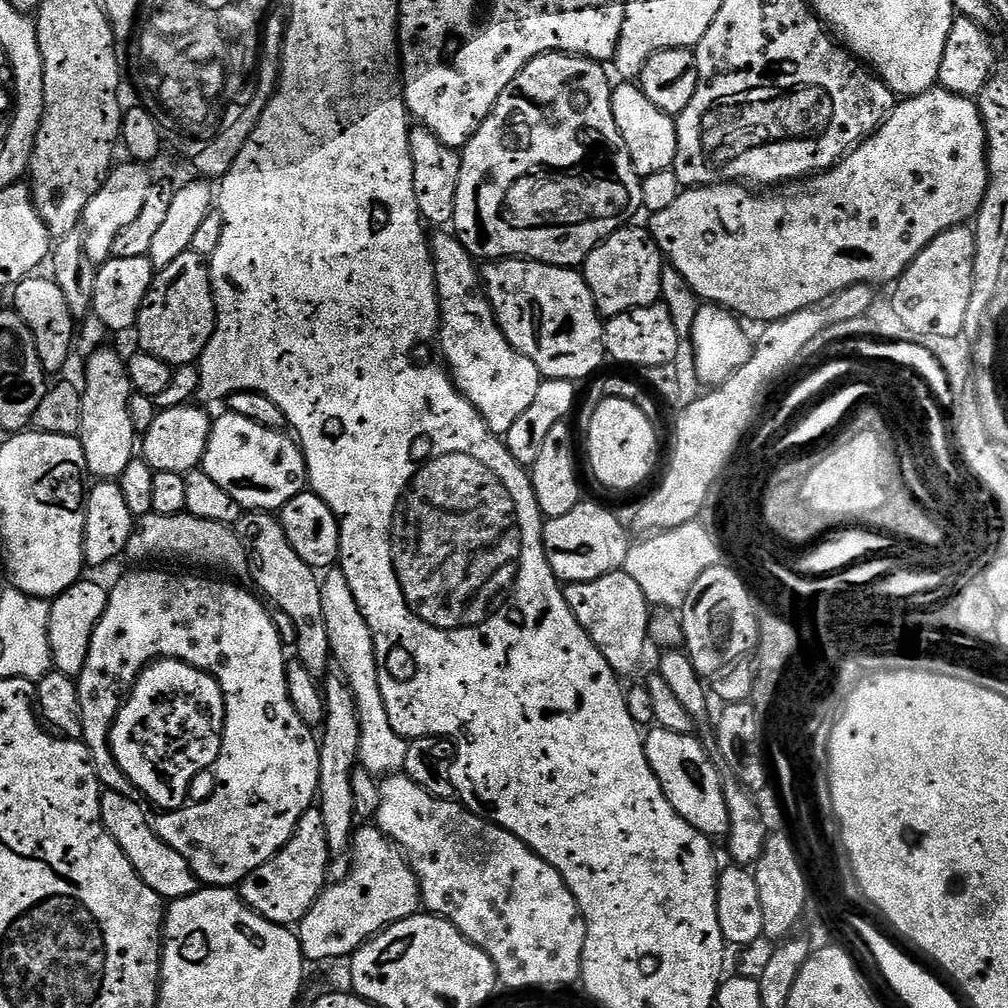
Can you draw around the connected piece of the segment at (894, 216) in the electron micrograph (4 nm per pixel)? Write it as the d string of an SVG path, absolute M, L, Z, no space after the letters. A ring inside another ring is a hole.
M937 86L917 96L901 99L884 121L884 125L874 135L863 140L857 148L852 149L840 163L828 171L805 179L787 190L777 191L780 192L777 196L755 196L754 193L747 192L752 190L740 182L711 184L708 188L690 188L681 191L674 206L670 206L670 210L651 213L650 231L667 263L676 268L678 274L682 274L682 278L686 278L686 282L695 290L701 301L726 308L745 321L781 320L790 314L798 314L798 310L806 310L815 304L821 304L822 301L837 296L842 290L855 284L877 286L876 284L889 283L888 285L891 285L899 280L901 274L910 266L910 262L914 262L914 258L918 258L920 251L930 242L934 242L938 234L967 225L975 217L982 206L982 198L986 194L988 185L987 154L988 139L984 133L984 119L980 116L979 103L975 99L947 92L946 89Z

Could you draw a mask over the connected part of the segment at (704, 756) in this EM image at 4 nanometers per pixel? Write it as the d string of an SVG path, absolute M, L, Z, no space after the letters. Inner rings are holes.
M656 726L645 735L644 753L650 762L650 770L654 770L662 786L664 797L668 799L670 806L674 806L676 813L686 822L690 822L690 826L694 826L694 830L698 830L704 836L724 838L728 834L728 807L724 801L722 775L720 776L719 770L716 769L717 761L715 759L712 761L708 757L707 750L694 737L695 735L692 734L674 734L674 730Z

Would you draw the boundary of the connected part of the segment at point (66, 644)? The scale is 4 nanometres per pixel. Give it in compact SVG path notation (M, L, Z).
M81 578L51 601L48 637L55 671L73 678L80 677L82 666L86 666L86 654L90 654L90 640L94 638L94 630L108 605L108 594L107 587Z

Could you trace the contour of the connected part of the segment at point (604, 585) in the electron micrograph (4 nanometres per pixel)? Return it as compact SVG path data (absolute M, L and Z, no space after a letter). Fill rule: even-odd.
M624 570L611 572L590 582L565 583L564 597L568 611L582 626L585 637L606 658L609 669L621 678L627 678L640 664L644 647L649 647L648 626L650 605L630 574Z

